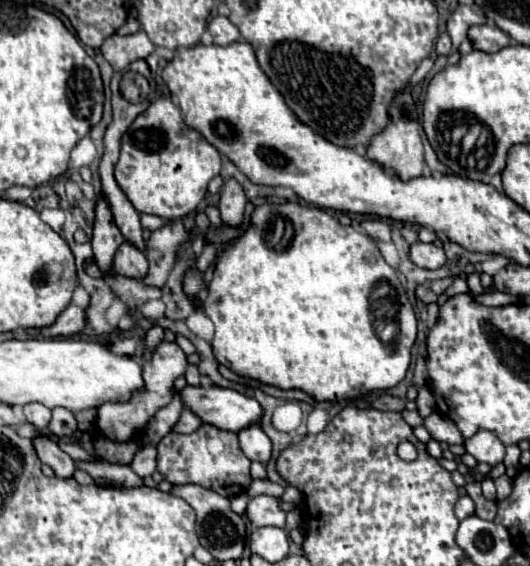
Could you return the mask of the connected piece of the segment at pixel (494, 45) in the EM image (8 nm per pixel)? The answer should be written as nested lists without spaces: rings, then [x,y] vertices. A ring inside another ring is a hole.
[[[478,25],[478,27],[470,27],[468,37],[474,43],[474,49],[482,49],[486,53],[496,53],[502,47],[508,47],[512,43],[512,39],[498,27],[490,27],[490,25]]]

